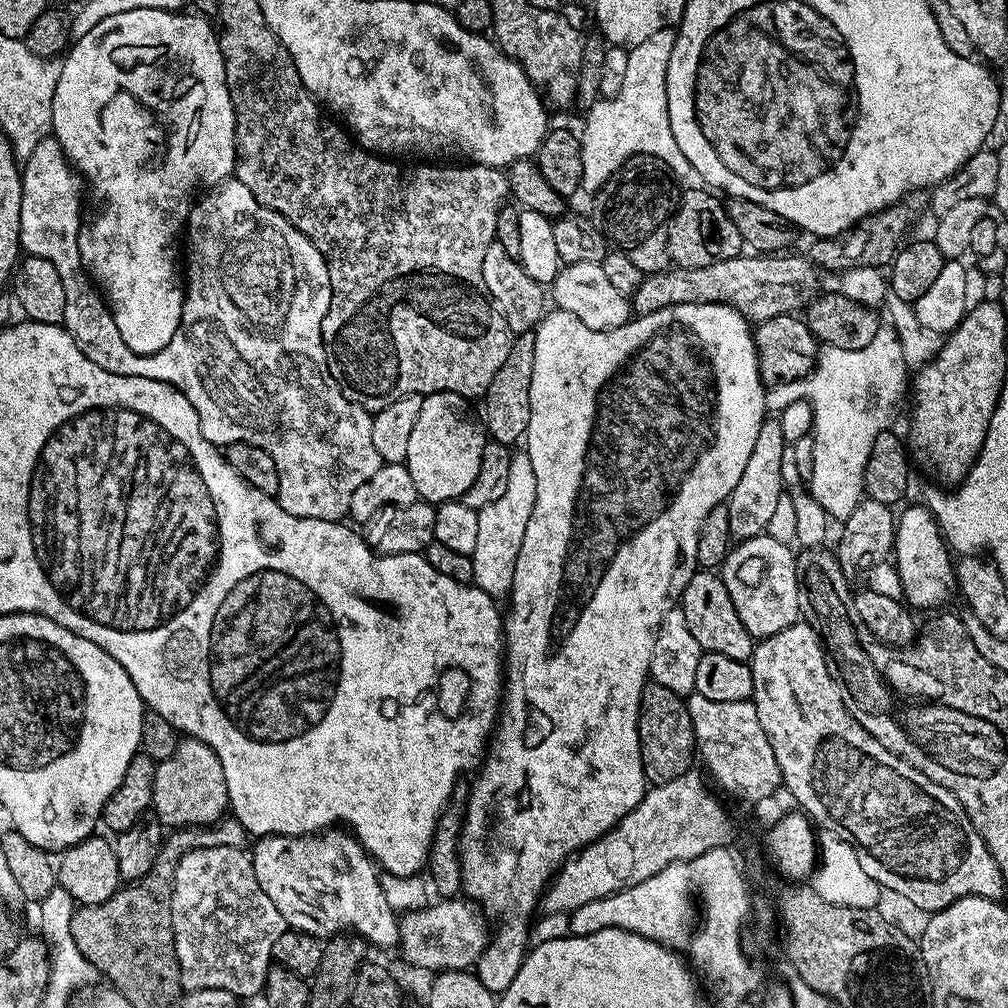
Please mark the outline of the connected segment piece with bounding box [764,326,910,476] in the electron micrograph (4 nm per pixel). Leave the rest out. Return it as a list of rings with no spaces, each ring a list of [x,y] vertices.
[[[882,326],[874,336],[869,346],[860,350],[842,350],[841,347],[825,345],[816,359],[816,365],[808,376],[786,382],[767,389],[764,394],[764,407],[772,414],[778,414],[786,406],[796,401],[808,401],[814,410],[813,444],[820,444],[814,448],[814,470],[811,476],[865,476],[866,459],[874,440],[894,425],[893,422],[906,394],[906,386],[910,384],[907,376],[908,365],[902,350],[902,338],[897,332]]]

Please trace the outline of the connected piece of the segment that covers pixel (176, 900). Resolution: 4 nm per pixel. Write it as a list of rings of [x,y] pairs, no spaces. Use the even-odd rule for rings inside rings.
[[[214,846],[213,848],[195,848],[183,856],[178,862],[178,870],[174,874],[172,883],[172,929],[174,930],[174,950],[178,954],[178,966],[180,967],[180,987],[187,991],[198,990],[228,990],[237,998],[243,996],[259,997],[264,991],[266,974],[272,967],[274,943],[288,930],[282,912],[270,898],[266,898],[266,890],[258,886],[258,878],[254,878],[254,866],[252,857],[244,848],[234,846]]]

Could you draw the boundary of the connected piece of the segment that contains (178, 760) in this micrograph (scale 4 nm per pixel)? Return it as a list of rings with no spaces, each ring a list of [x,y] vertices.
[[[184,738],[170,758],[157,763],[151,811],[169,829],[215,825],[216,821],[225,819],[229,808],[226,774],[218,754],[214,754],[210,746]]]

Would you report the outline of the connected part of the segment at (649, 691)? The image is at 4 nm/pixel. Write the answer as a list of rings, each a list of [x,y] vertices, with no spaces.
[[[651,682],[645,684],[640,695],[640,713],[638,714],[638,738],[642,750],[642,770],[649,785],[674,782],[682,774],[693,771],[692,759],[697,759],[694,722],[690,722],[688,701],[683,696],[666,690]]]

